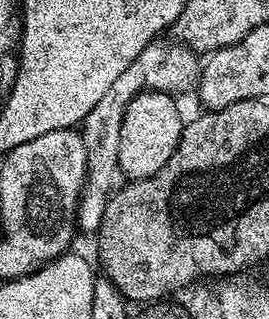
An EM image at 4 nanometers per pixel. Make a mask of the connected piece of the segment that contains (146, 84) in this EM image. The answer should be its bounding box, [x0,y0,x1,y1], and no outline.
[78,41,202,232]

